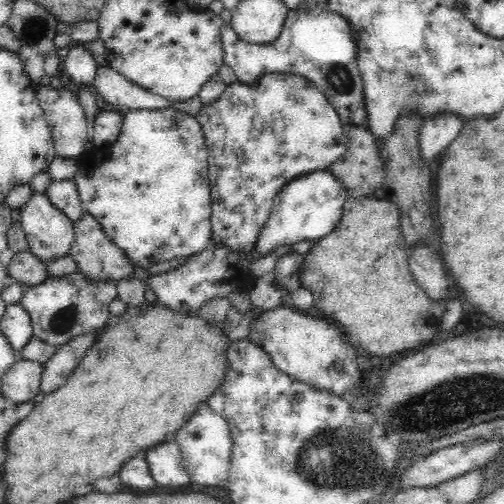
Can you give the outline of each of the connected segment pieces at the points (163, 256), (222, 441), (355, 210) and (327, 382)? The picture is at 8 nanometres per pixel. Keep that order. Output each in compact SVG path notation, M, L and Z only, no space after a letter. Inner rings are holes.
M173 107L164 109L132 109L122 111L123 125L117 141L111 144L111 152L106 160L102 160L95 168L90 168L81 161L78 165L78 172L74 176L76 188L80 193L80 200L83 202L86 213L94 217L102 226L104 233L111 237L112 241L126 253L134 266L141 266L145 270L159 262L168 262L179 256L190 257L206 250L212 243L211 229L211 188L209 177L207 176L207 146L205 145L205 136L200 128L200 123L194 115L189 115L184 111L177 111Z
M202 404L173 437L179 444L181 459L191 484L196 482L202 486L216 486L228 478L233 442L224 417L216 414L206 404Z
M375 196L349 198L340 224L312 244L304 258L300 283L314 294L314 306L328 320L362 336L362 348L376 356L390 356L432 340L442 324L446 304L430 300L412 280L408 254L400 246L400 210ZM328 288L328 292L322 292Z
M276 307L263 311L249 327L247 338L250 342L267 352L273 366L292 377L292 380L304 382L339 397L344 394L342 398L348 398L348 394L356 394L354 390L360 392L358 384L362 374L356 364L356 352L346 336L332 324L316 320L311 315L298 314L298 310L292 312L288 307Z

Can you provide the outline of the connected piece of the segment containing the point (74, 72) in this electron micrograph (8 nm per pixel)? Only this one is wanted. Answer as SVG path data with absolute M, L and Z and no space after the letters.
M72 44L69 46L68 56L64 59L64 68L74 80L79 84L93 84L98 66L90 51L82 44Z

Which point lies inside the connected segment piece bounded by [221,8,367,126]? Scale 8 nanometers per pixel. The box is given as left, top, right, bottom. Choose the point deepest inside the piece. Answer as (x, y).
(311, 42)

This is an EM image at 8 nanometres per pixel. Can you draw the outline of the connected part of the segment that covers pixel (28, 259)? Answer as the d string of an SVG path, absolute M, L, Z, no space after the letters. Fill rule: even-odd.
M30 250L16 253L6 267L9 281L21 283L24 288L37 286L47 280L50 274L48 270L48 264Z

